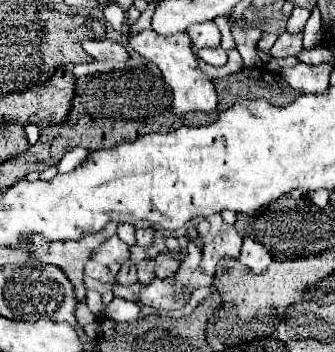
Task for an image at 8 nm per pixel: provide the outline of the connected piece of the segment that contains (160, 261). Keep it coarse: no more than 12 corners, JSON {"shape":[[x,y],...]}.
{"shape":[[159,254],[155,258],[157,278],[173,276],[179,268],[175,254]]}

